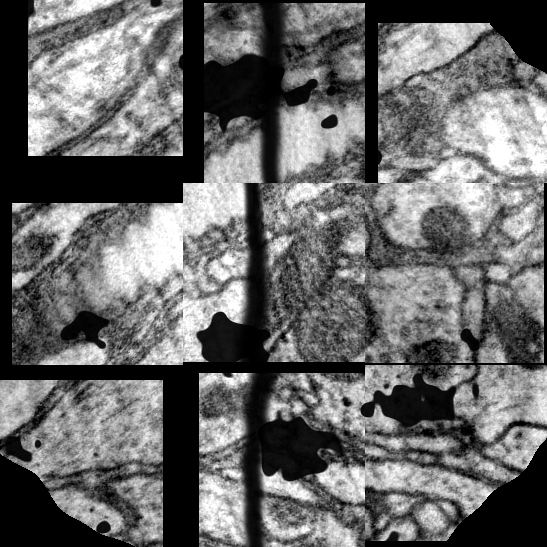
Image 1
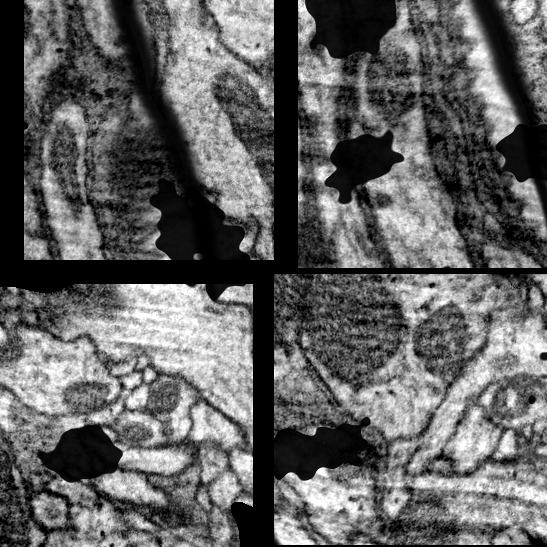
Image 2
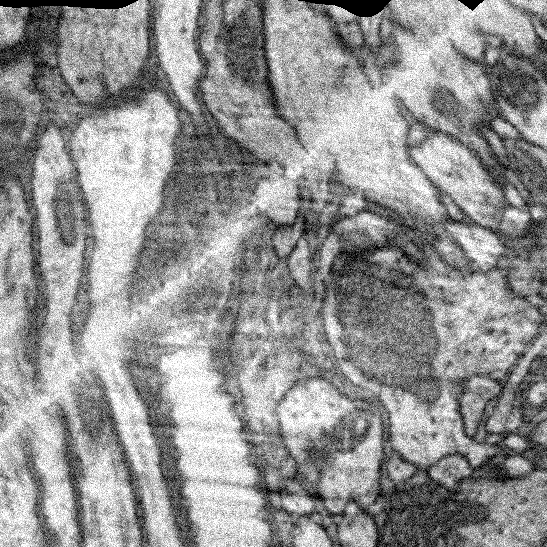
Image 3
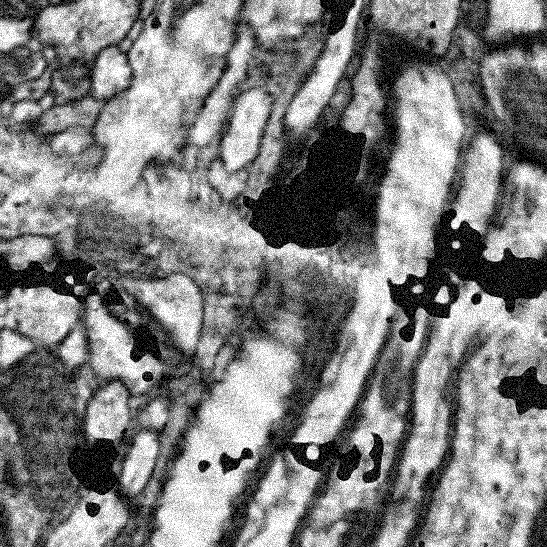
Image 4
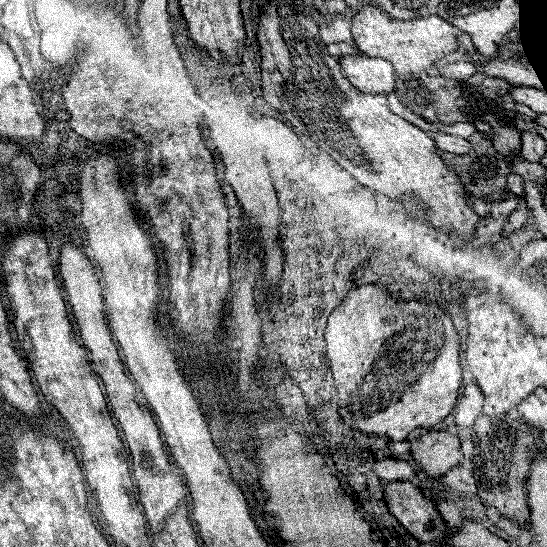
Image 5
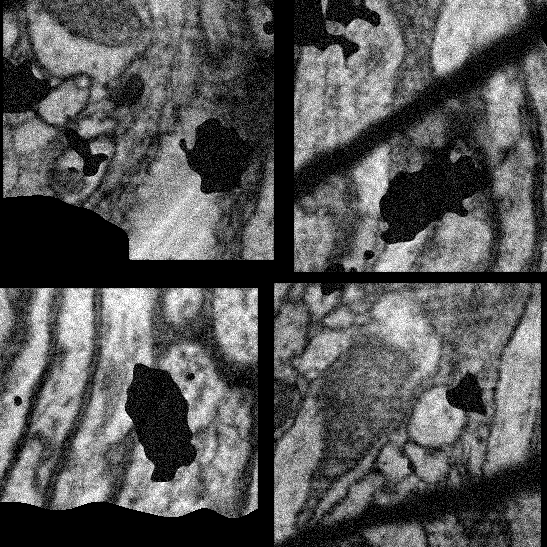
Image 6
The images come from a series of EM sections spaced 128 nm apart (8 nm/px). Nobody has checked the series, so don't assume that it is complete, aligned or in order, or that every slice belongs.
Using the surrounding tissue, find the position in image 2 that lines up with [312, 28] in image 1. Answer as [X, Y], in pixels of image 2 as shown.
[442, 214]

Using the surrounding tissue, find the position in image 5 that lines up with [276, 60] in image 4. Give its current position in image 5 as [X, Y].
[235, 100]

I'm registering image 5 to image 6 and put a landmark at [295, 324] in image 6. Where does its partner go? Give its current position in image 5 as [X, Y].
[375, 42]

